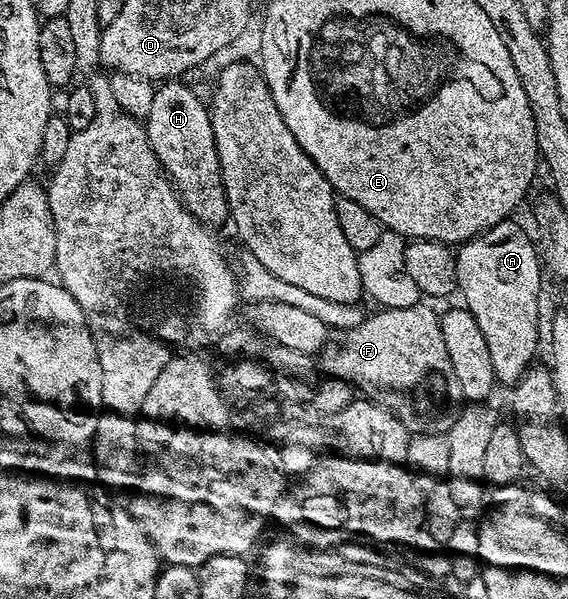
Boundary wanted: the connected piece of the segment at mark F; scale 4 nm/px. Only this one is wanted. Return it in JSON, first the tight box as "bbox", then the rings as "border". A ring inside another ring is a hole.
{"bbox":[319,305,463,435],"border":[[[418,305],[411,308],[391,308],[376,310],[375,315],[370,314],[357,327],[353,327],[344,332],[344,337],[335,347],[328,346],[322,350],[319,357],[319,367],[325,371],[326,376],[347,381],[360,394],[363,394],[372,403],[377,403],[380,407],[390,411],[394,417],[403,425],[405,431],[411,435],[445,435],[450,431],[451,426],[455,425],[455,421],[461,415],[463,410],[462,391],[459,389],[458,378],[455,377],[455,371],[451,366],[451,359],[447,355],[447,347],[443,342],[443,333],[440,321],[440,314],[434,312],[429,307]]]}

